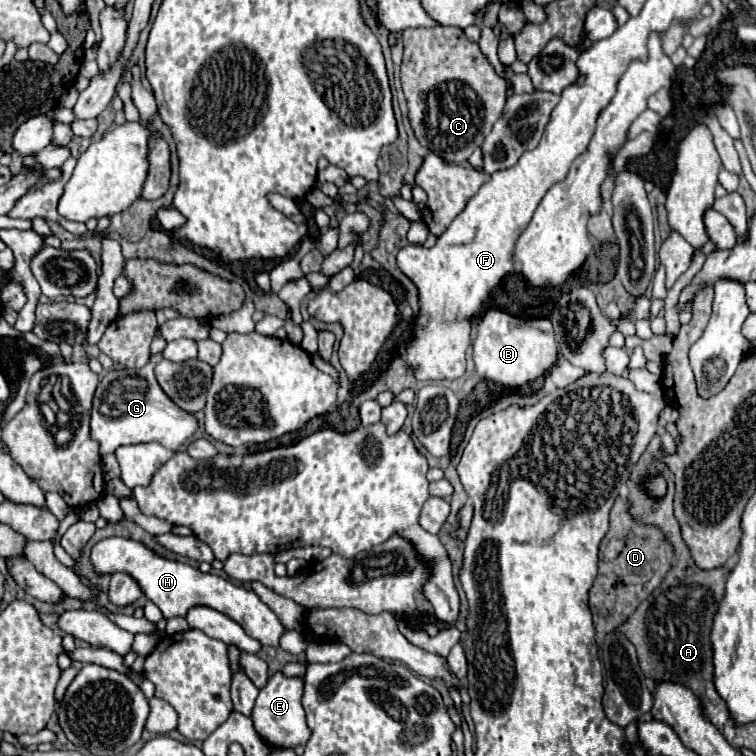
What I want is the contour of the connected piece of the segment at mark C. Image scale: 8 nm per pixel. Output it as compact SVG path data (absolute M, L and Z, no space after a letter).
M406 28L402 32L404 60L400 68L400 82L408 104L408 120L412 124L416 140L430 152L448 160L450 164L462 164L482 144L492 130L492 124L500 118L506 102L506 84L492 70L478 44L470 42L460 28Z

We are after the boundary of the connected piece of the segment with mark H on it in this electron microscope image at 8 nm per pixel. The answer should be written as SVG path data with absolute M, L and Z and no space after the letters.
M106 538L98 542L92 548L92 564L100 574L112 574L112 572L128 572L142 588L148 600L152 600L164 614L164 618L174 616L186 616L186 612L196 606L210 606L232 620L236 620L244 632L252 638L256 638L262 646L280 646L280 636L286 632L284 624L278 620L278 616L252 592L244 586L232 584L230 580L224 580L216 574L204 574L198 568L190 564L180 564L176 560L168 560L158 556L154 550L144 546L138 540L132 538Z

